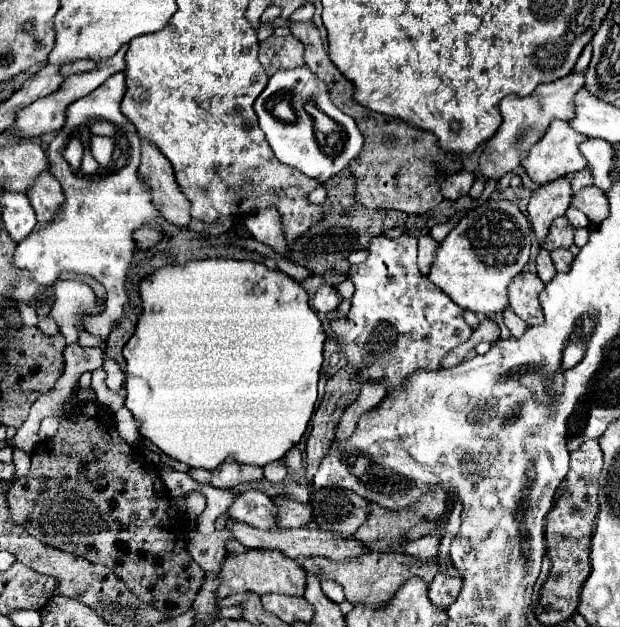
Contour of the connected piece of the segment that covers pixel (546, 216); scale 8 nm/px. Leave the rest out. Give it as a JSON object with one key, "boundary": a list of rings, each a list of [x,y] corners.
{"boundary":[[[566,176],[540,186],[532,194],[532,198],[528,202],[528,218],[530,218],[532,228],[540,242],[546,236],[552,220],[566,214],[566,210],[570,206],[570,198],[572,198],[572,188],[570,188],[570,180]]]}

